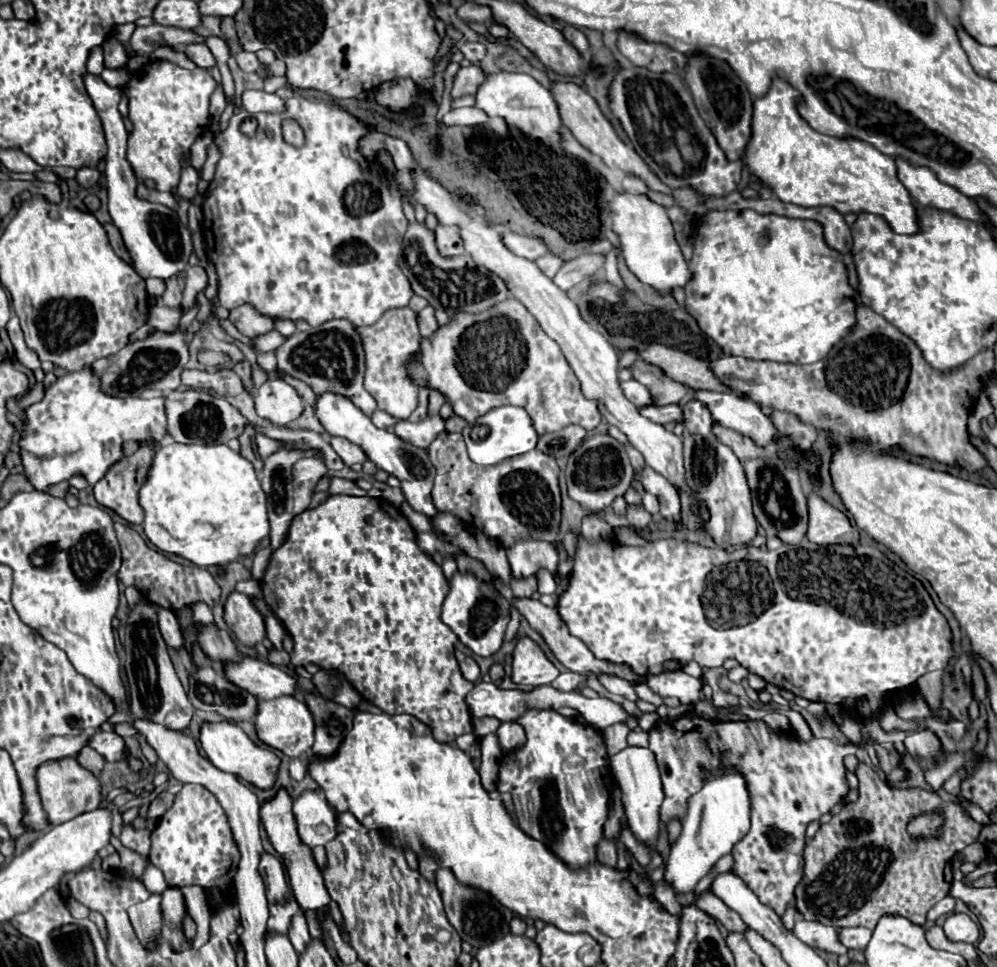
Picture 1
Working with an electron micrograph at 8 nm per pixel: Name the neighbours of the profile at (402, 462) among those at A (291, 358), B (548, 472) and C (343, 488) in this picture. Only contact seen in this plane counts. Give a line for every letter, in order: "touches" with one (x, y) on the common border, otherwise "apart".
A: touches (347, 398)
B: touches (433, 481)
C: apart

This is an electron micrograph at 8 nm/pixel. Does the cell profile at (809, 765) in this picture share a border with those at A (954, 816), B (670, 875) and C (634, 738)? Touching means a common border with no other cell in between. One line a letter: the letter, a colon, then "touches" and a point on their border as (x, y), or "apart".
A: touches (801, 875)
B: touches (747, 794)
C: touches (647, 739)

